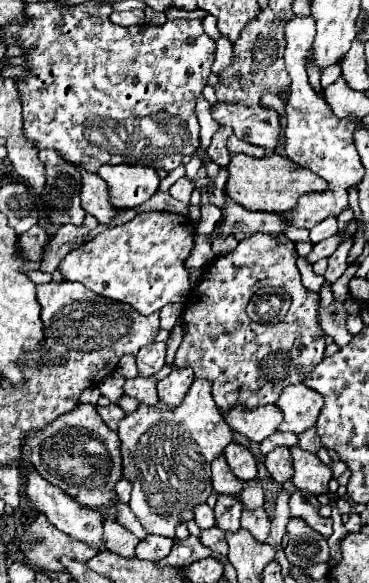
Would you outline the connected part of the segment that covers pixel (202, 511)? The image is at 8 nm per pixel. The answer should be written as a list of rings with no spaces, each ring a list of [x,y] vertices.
[[[200,504],[200,506],[196,506],[196,508],[194,508],[194,522],[196,522],[202,530],[216,526],[216,520],[214,520],[214,512],[212,512],[212,508],[210,508],[208,504]]]

